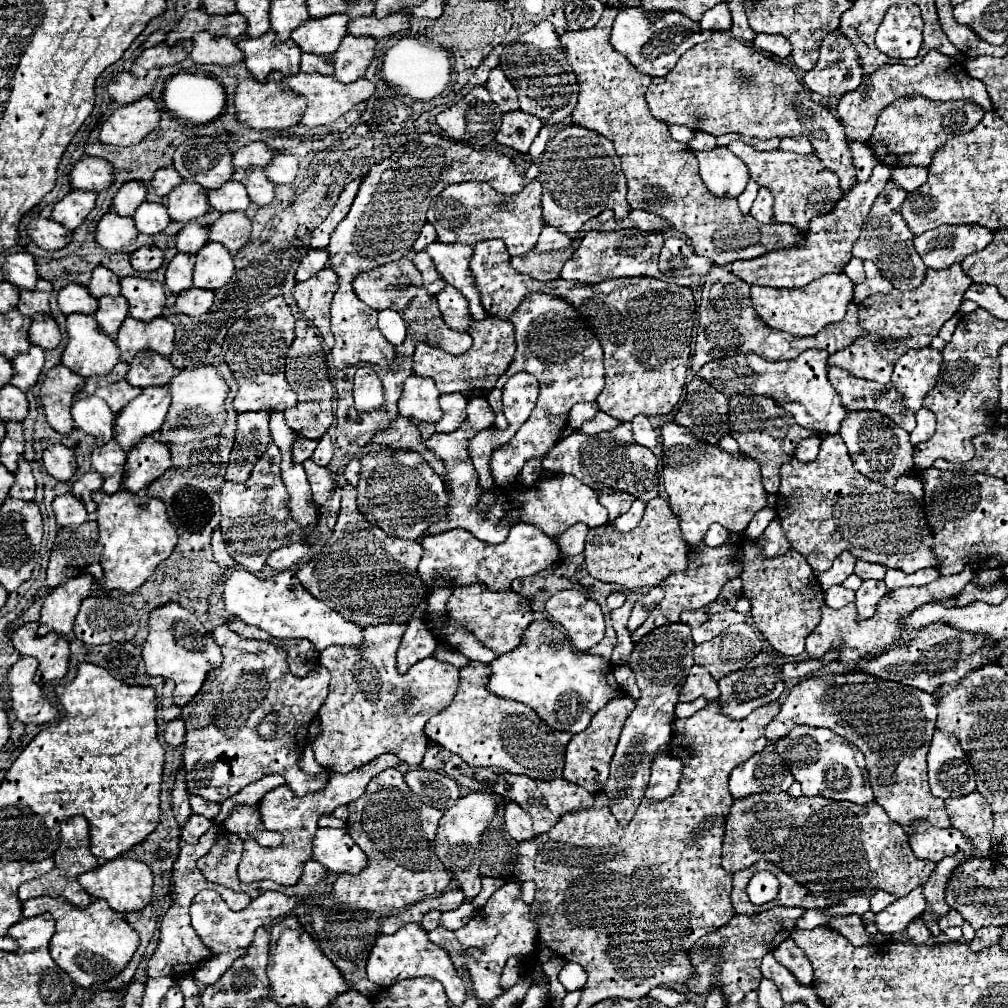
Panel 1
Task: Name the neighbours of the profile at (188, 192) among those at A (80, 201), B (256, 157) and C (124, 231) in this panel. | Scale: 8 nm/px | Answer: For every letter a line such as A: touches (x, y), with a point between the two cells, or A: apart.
A: apart
B: apart
C: apart

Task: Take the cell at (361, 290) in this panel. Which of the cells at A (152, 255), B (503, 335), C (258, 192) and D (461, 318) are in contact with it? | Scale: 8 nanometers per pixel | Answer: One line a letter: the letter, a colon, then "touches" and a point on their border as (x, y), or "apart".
A: apart
B: touches (442, 349)
C: apart
D: touches (445, 321)

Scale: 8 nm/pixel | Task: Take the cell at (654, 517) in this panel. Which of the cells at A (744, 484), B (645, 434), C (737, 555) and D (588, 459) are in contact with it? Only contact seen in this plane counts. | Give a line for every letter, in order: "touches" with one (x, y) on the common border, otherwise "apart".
A: touches (677, 515)
B: apart
C: touches (680, 571)
D: touches (653, 498)

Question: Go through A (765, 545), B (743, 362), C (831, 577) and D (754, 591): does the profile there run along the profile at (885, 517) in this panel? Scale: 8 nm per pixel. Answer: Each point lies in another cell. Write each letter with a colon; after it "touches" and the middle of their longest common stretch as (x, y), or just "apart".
A: touches (783, 531)
B: touches (830, 433)
C: touches (835, 558)
D: touches (805, 560)

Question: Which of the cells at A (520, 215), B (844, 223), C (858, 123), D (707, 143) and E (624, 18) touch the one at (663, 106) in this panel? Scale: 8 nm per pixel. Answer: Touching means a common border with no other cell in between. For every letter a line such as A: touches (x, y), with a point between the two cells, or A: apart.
A: apart
B: touches (850, 187)
C: touches (843, 127)
D: touches (707, 132)
E: touches (681, 55)

